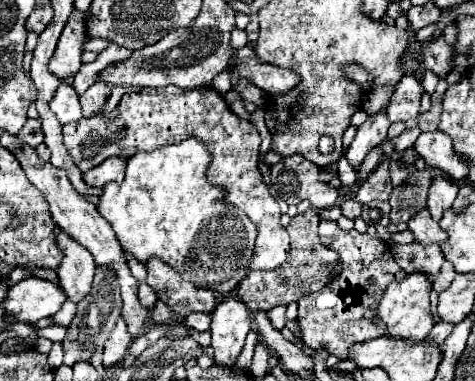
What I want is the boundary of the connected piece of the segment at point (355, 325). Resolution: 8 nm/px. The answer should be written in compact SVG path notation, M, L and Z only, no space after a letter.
M320 221L320 241L332 247L342 261L340 275L336 275L322 291L298 299L298 327L302 339L310 349L324 349L328 355L348 359L348 347L356 341L370 341L384 335L384 325L376 325L376 307L382 293L392 281L402 281L406 273L392 257L388 243L356 229L342 231L336 221Z

